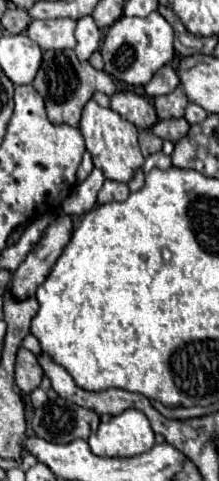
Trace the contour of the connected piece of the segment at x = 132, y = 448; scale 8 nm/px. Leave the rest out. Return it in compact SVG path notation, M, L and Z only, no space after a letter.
M127 409L111 421L101 423L89 437L89 447L99 457L133 457L149 451L155 435L147 417L137 409Z

